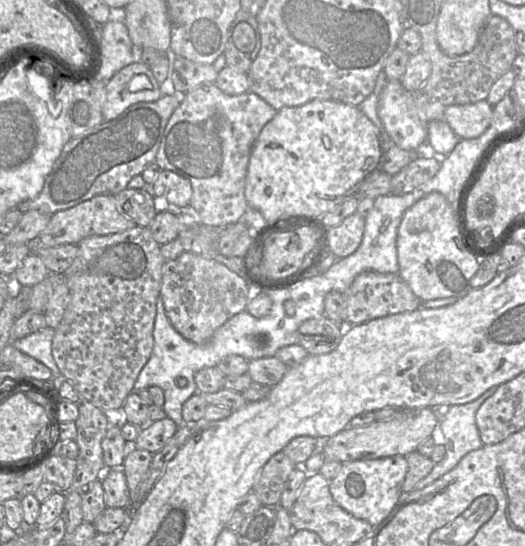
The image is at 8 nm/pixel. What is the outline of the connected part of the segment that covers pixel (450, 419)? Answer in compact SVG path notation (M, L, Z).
M493 386L470 403L453 405L442 410L439 430L445 446L445 456L434 465L426 477L415 485L414 490L430 485L452 470L466 454L482 447L475 415L483 401L496 389L497 387Z

